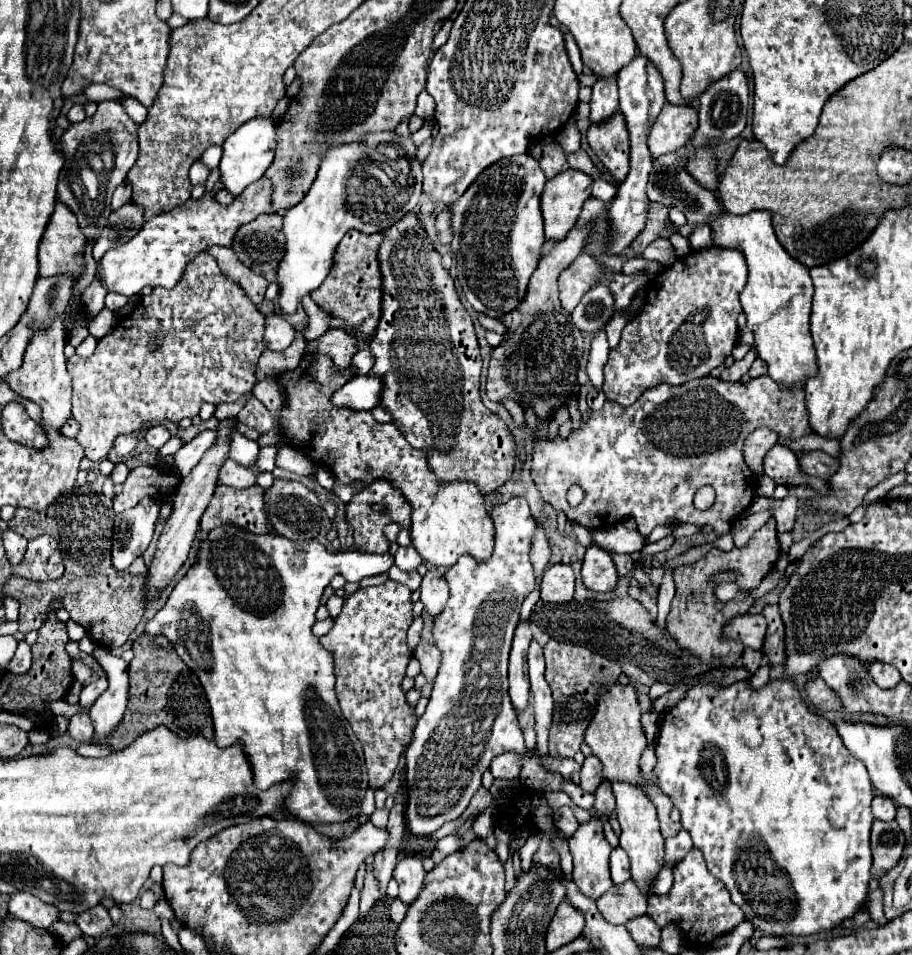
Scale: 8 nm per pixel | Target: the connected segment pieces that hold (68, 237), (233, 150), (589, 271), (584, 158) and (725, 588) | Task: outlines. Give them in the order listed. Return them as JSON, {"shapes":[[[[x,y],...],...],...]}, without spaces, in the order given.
{"shapes":[[[[57,203],[55,211],[51,215],[51,221],[45,229],[45,235],[39,245],[39,277],[53,277],[53,275],[71,275],[73,281],[81,277],[85,271],[85,259],[83,259],[83,249],[85,249],[87,237],[77,225],[77,219],[69,211],[67,205]]],[[[253,117],[247,123],[243,123],[237,131],[233,131],[223,143],[223,157],[221,157],[221,179],[225,189],[237,197],[251,183],[261,179],[269,169],[269,165],[273,163],[275,147],[277,147],[277,123],[271,117]]],[[[583,251],[581,257],[571,265],[571,269],[565,269],[559,277],[561,303],[565,303],[569,311],[573,311],[581,301],[581,297],[597,283],[601,275],[603,269],[587,251]]],[[[579,149],[579,151],[575,151],[575,153],[567,153],[567,163],[569,163],[569,167],[579,169],[579,171],[591,175],[591,177],[599,177],[597,167],[591,163],[589,155],[587,155],[583,149]]],[[[723,583],[715,590],[715,595],[719,601],[729,601],[739,593],[739,587],[736,583]]]]}

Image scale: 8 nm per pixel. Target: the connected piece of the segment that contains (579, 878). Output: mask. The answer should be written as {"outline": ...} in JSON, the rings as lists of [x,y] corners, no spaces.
{"outline":[[[599,817],[579,823],[577,831],[569,837],[569,849],[575,863],[573,881],[577,881],[581,893],[599,899],[613,885],[609,875],[609,855],[613,847],[605,839]]]}

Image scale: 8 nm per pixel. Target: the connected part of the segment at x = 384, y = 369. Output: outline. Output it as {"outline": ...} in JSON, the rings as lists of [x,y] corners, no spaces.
{"outline":[[[417,213],[405,215],[383,235],[385,237],[377,251],[383,291],[381,319],[369,345],[371,353],[375,355],[375,367],[371,369],[371,373],[381,375],[385,381],[381,405],[391,411],[395,425],[399,425],[399,431],[413,443],[413,447],[421,449],[427,455],[429,465],[437,473],[437,477],[441,477],[443,481],[475,481],[481,493],[487,495],[511,477],[515,465],[515,441],[505,421],[501,421],[481,403],[481,355],[473,319],[463,309],[455,291],[455,283],[449,271],[441,265],[441,255],[429,241]]]}

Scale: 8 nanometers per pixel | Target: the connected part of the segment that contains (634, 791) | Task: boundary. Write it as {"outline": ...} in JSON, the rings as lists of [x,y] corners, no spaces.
{"outline":[[[611,779],[609,783],[611,783],[613,795],[617,799],[617,819],[619,819],[621,831],[623,831],[619,837],[619,845],[629,855],[633,881],[649,897],[649,883],[663,867],[663,837],[659,831],[659,819],[657,819],[655,805],[645,797],[645,793],[637,785],[617,781],[617,779]]]}

